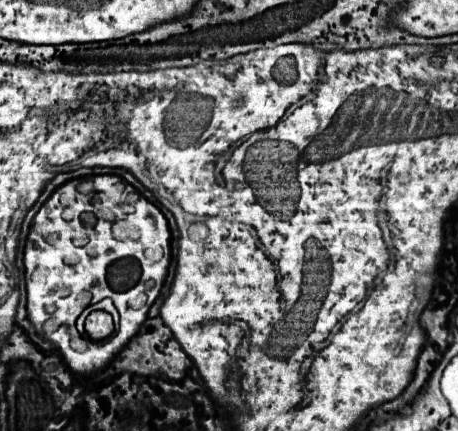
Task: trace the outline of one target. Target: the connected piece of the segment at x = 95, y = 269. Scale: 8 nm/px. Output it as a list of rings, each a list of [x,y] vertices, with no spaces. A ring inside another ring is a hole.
[[[98,174],[80,180],[74,178],[56,188],[52,196],[42,204],[34,216],[24,248],[28,290],[26,310],[36,332],[54,344],[72,374],[90,376],[104,370],[112,362],[114,354],[118,354],[118,350],[122,350],[122,346],[126,346],[126,342],[138,332],[148,316],[150,306],[160,296],[164,286],[172,258],[170,240],[172,232],[162,210],[118,174]],[[124,206],[132,206],[132,212],[124,212]],[[104,298],[110,298],[120,310],[120,328],[112,332],[104,342],[88,342],[76,332],[76,320],[88,304],[96,304]]]

